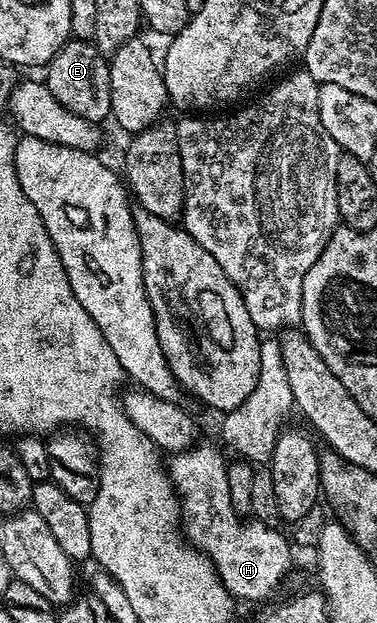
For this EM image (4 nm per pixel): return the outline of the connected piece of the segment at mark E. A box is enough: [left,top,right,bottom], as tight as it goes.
[45,40,111,125]

